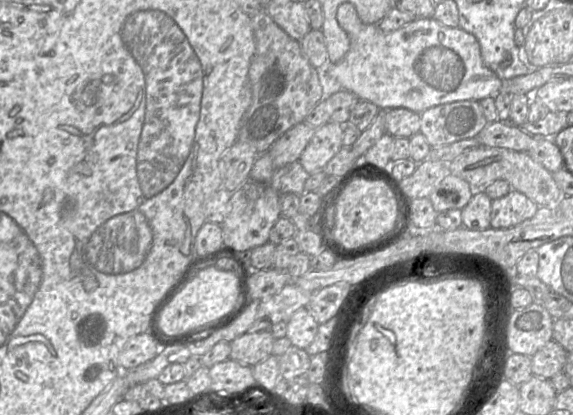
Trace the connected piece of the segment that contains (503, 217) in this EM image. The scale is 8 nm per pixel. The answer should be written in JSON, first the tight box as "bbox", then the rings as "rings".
{"bbox":[490,190,539,228],"rings":[[[511,190],[507,195],[492,200],[490,227],[510,228],[532,218],[539,206],[523,193]]]}

